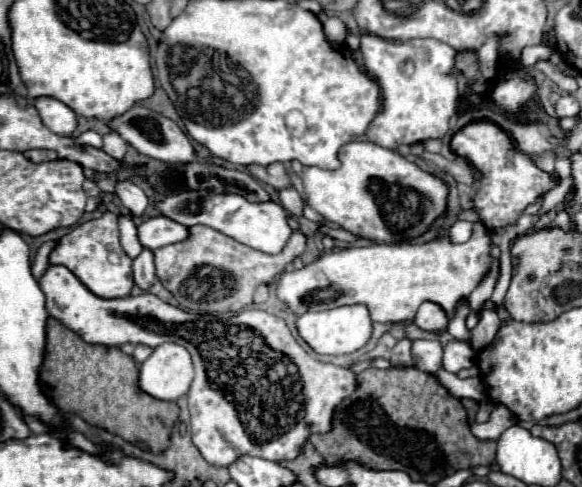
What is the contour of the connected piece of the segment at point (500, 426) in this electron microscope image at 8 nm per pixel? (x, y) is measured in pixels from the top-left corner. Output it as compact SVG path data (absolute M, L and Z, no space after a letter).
M495 404L495 406L493 406L493 412L491 412L491 416L489 416L489 420L483 422L483 424L479 424L479 422L471 424L471 432L473 432L479 440L489 440L489 438L497 440L497 438L509 428L509 424L511 424L511 420L509 420L507 416L513 416L511 410L509 410L507 406L497 406L497 404Z

